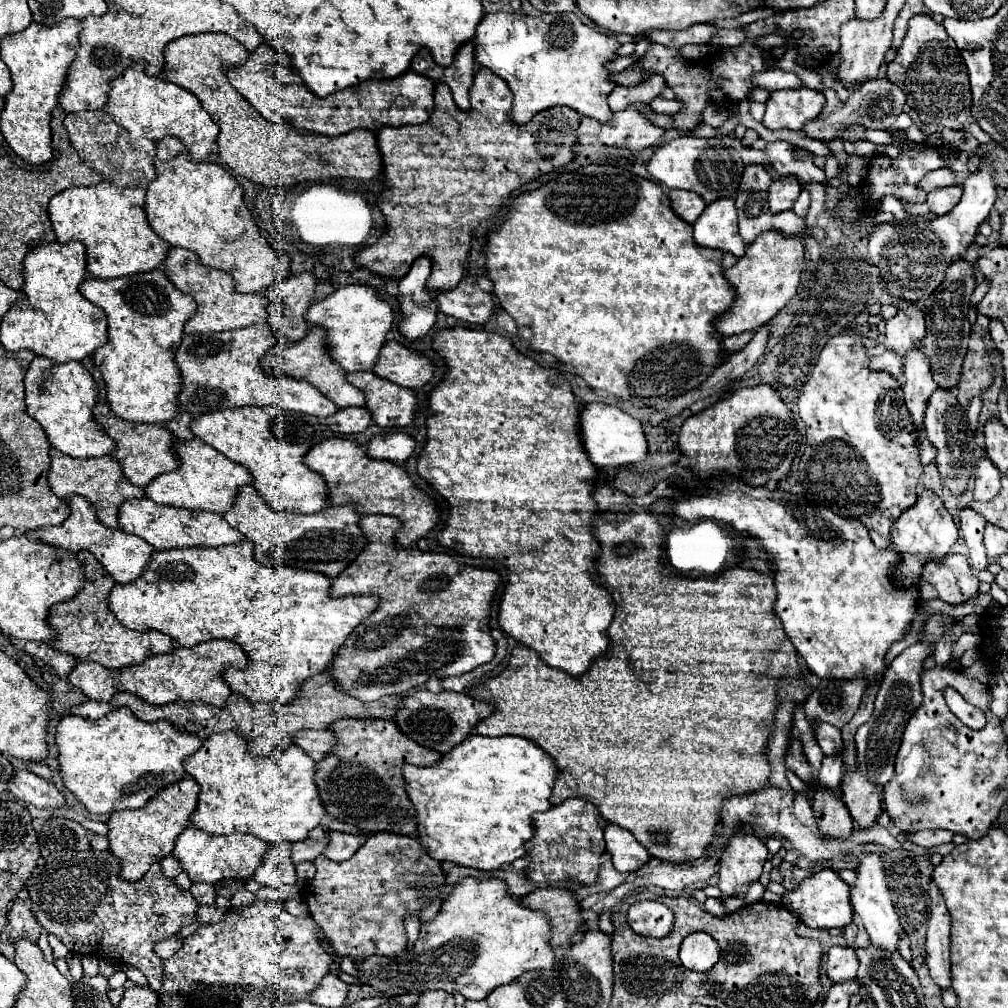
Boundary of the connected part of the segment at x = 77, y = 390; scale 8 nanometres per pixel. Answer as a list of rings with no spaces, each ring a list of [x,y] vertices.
[[[45,356],[33,358],[25,376],[27,414],[43,426],[53,448],[75,458],[105,456],[117,448],[117,442],[105,434],[105,430],[93,418],[97,398],[97,380],[81,362],[55,362]]]

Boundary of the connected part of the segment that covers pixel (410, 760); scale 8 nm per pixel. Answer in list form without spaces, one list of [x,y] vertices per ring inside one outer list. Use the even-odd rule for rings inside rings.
[[[343,718],[331,724],[339,746],[317,764],[317,786],[327,812],[363,832],[417,834],[417,810],[407,800],[403,766],[433,766],[441,760],[439,752],[427,750],[407,738],[393,720],[383,718]]]

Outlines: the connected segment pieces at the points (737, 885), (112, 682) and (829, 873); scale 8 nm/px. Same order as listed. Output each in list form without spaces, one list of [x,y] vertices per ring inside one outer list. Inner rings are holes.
[[[739,830],[727,844],[719,862],[719,888],[723,898],[745,896],[751,882],[757,882],[767,860],[767,846],[755,836]]]
[[[79,662],[69,674],[69,682],[81,688],[89,700],[109,700],[109,694],[117,692],[115,670],[109,670],[97,662]]]
[[[825,868],[813,874],[811,878],[801,880],[799,888],[791,890],[783,898],[783,904],[787,904],[789,910],[795,910],[795,914],[799,914],[799,918],[811,928],[845,928],[853,922],[849,892],[851,892],[851,886],[845,880],[841,880],[835,870]]]

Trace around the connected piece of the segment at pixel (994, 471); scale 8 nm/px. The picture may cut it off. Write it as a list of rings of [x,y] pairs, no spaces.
[[[985,450],[975,464],[975,482],[973,482],[973,495],[976,501],[989,502],[999,493],[999,468],[987,458]]]

